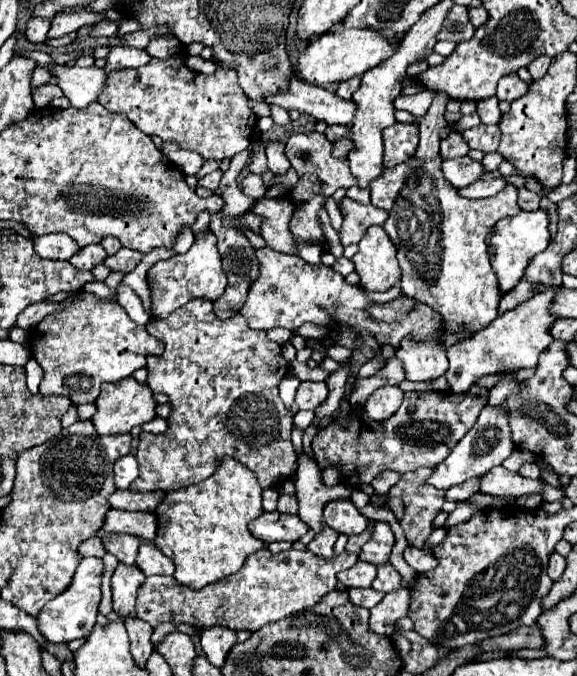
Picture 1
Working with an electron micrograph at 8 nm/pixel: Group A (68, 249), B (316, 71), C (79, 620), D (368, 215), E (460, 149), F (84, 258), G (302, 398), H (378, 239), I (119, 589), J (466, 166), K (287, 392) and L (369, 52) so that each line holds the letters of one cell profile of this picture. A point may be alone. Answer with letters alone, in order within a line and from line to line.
A
B L
C
D
E
F
G
H
I
J
K

